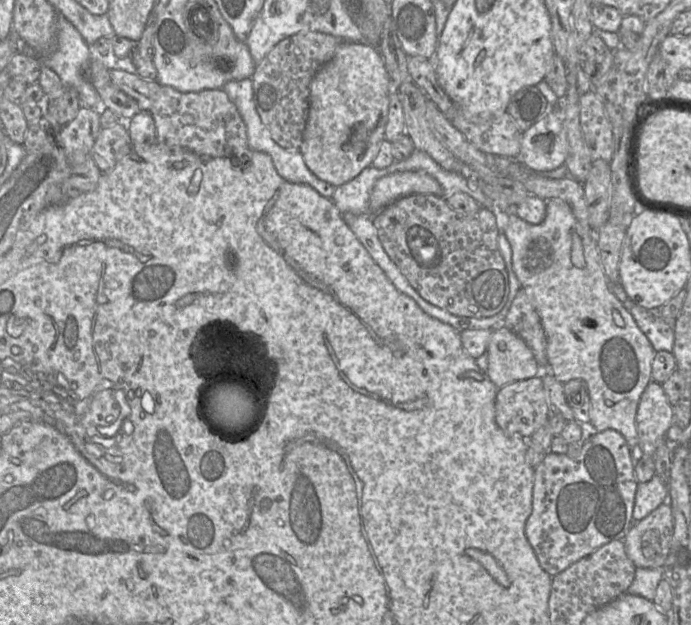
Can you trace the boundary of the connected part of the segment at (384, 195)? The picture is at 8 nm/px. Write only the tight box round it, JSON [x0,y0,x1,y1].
[369,171,443,216]

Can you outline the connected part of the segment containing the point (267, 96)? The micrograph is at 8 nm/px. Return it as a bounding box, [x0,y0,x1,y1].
[251,31,350,150]

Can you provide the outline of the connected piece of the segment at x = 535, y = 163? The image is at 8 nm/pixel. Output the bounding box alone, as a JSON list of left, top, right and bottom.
[517,111,568,172]

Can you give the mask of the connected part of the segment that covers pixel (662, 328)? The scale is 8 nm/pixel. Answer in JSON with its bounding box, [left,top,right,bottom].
[629,306,675,351]

